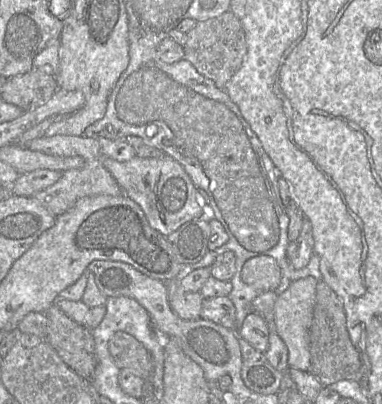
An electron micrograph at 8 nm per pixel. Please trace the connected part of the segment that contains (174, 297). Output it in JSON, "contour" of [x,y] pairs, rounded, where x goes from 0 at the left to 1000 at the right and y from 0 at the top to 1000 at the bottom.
{"contour":[[[471,686],[437,696],[432,705],[442,755],[469,787],[484,795],[524,787],[534,738],[521,723],[487,723],[471,703]]]}

